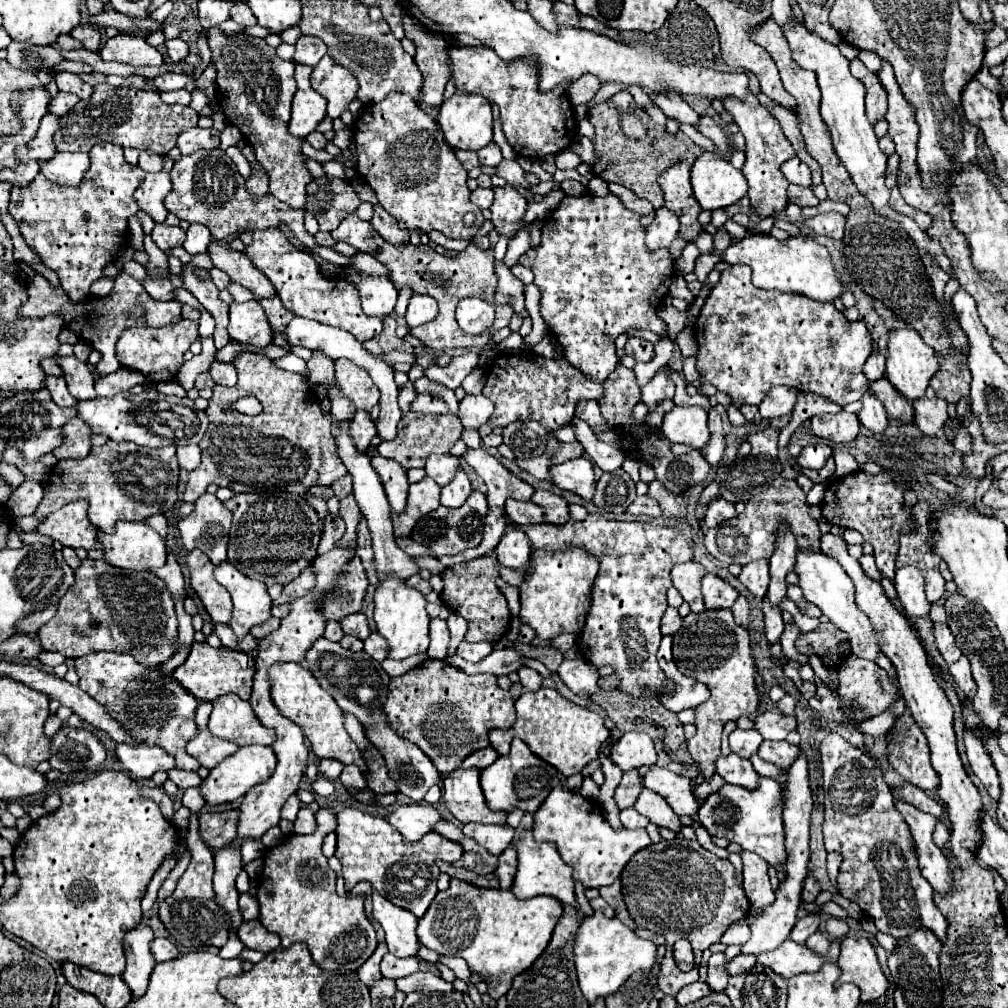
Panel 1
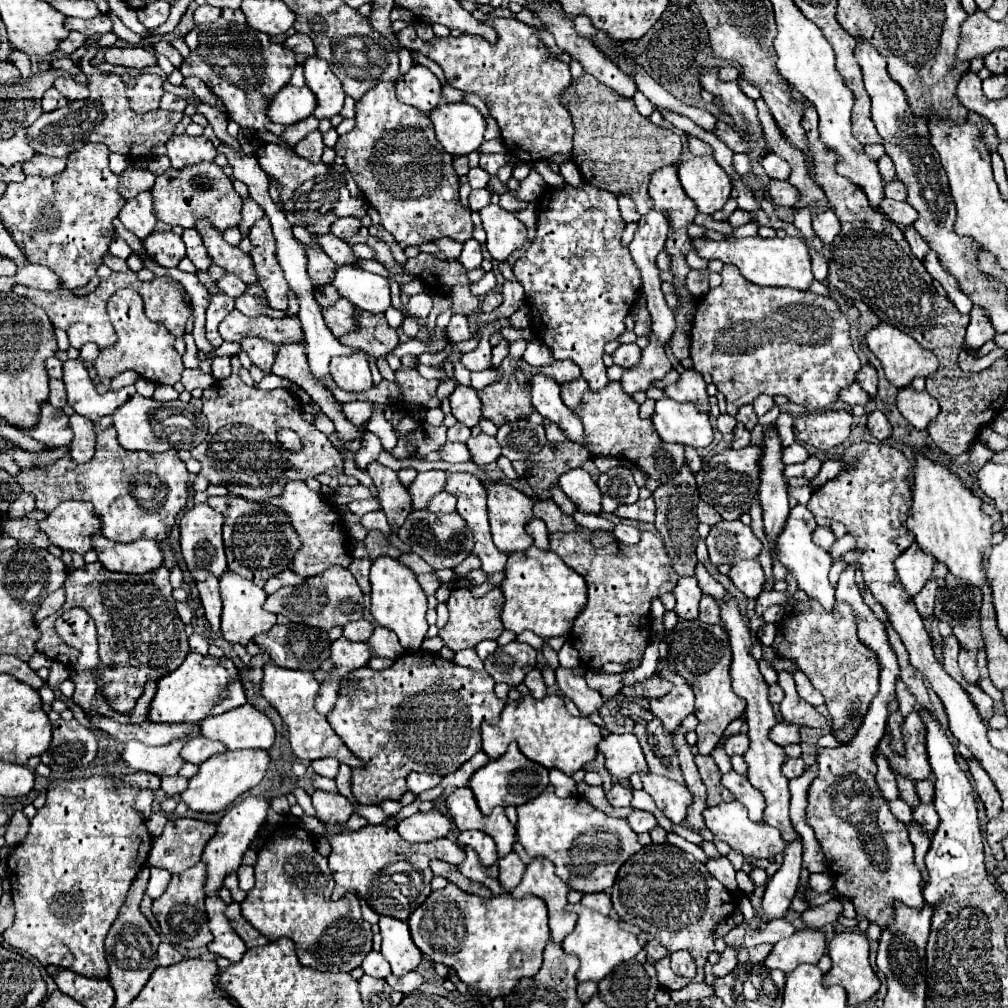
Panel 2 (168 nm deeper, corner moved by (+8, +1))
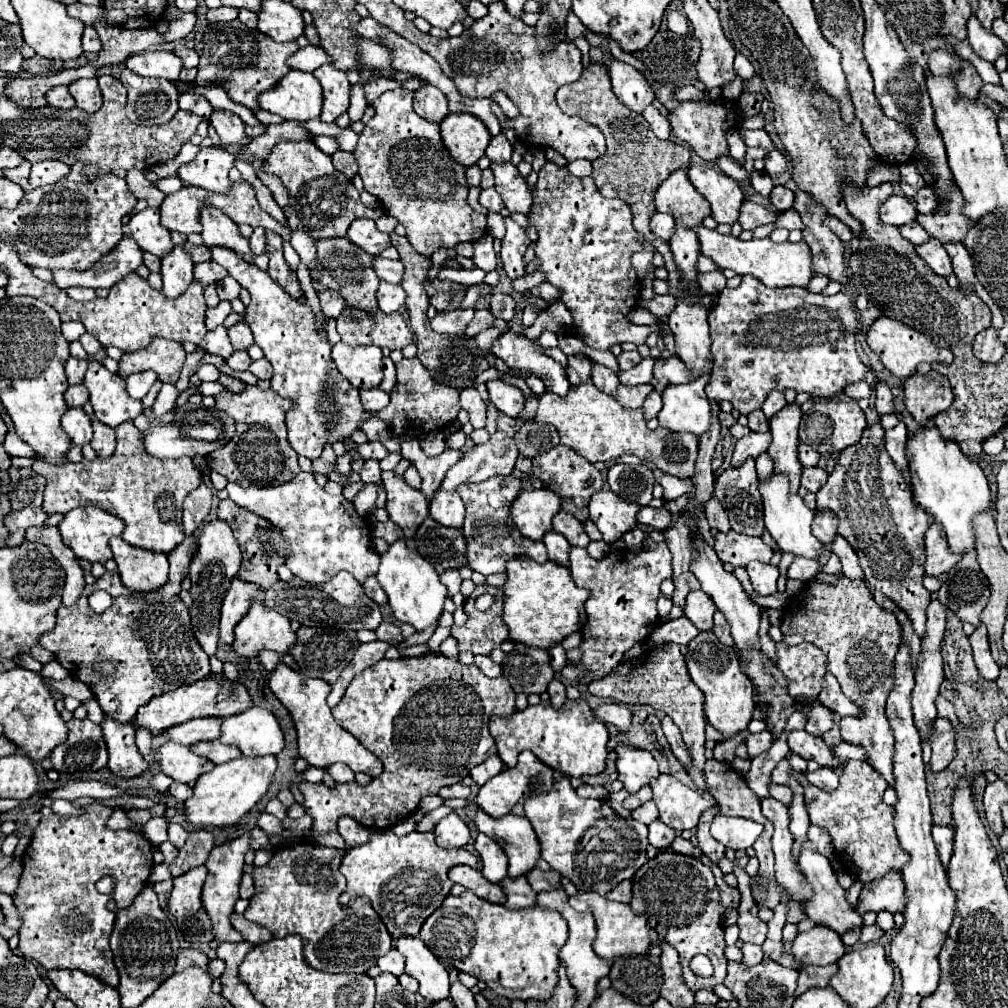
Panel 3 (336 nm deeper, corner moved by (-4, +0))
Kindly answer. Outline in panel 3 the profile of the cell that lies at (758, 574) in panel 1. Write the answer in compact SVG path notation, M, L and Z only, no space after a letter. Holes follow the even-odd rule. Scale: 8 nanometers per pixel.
M752 561L746 565L752 587L758 595L772 595L776 593L776 581L778 581L778 567L772 567L768 563Z

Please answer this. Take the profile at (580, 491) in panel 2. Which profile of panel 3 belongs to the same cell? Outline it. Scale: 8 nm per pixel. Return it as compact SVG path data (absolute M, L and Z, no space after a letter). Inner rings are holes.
M602 489L594 493L590 499L590 519L596 523L608 545L616 543L622 537L622 533L638 527L636 519L638 511L640 505L636 503L628 505L610 489Z

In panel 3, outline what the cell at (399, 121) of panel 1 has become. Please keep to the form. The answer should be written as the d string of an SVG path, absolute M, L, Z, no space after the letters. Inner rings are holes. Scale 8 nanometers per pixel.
M394 89L382 93L374 103L374 117L360 133L354 151L364 189L378 197L386 213L406 227L412 247L432 257L440 247L452 249L462 241L486 235L486 217L468 205L466 169L458 165L440 139L440 127L424 121L412 109L412 91Z

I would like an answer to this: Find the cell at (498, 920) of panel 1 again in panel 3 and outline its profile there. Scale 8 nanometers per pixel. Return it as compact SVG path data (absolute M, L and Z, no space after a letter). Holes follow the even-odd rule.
M464 891L460 897L448 895L424 923L420 931L420 939L426 943L426 947L446 965L452 965L454 969L474 975L476 979L484 981L496 995L506 999L548 999L554 993L556 981L558 981L558 951L568 939L568 925L560 913L554 913L550 909L544 909L540 905L510 911L504 905L492 905L488 901L482 901L470 891Z

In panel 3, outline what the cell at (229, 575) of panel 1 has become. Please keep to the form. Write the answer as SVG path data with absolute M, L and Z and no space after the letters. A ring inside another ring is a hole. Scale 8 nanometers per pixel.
M252 601L246 617L236 625L234 651L240 657L258 657L260 651L272 649L286 655L296 643L296 633L290 629L288 617L266 609L260 601Z

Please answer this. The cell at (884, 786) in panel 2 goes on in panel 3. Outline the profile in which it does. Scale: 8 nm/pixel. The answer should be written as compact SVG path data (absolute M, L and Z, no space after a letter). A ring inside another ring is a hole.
M836 573L836 583L818 583L808 581L800 597L790 597L788 609L782 615L780 631L786 645L798 645L800 641L810 641L828 655L828 671L838 679L842 693L852 699L856 705L864 707L864 717L846 717L840 721L840 733L844 741L858 743L868 751L868 763L894 785L892 777L892 753L894 737L884 715L886 699L892 691L892 669L894 655L900 647L902 629L894 613L882 609L864 579L852 581Z

